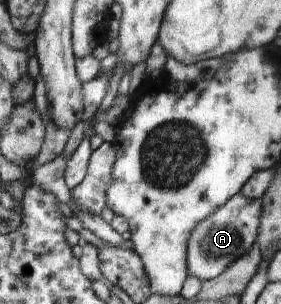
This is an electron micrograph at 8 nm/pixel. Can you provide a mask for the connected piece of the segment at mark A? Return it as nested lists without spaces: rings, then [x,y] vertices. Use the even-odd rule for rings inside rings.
[[[237,193],[216,212],[193,229],[189,241],[189,274],[206,281],[219,276],[256,242],[262,211],[262,198],[250,199]]]

